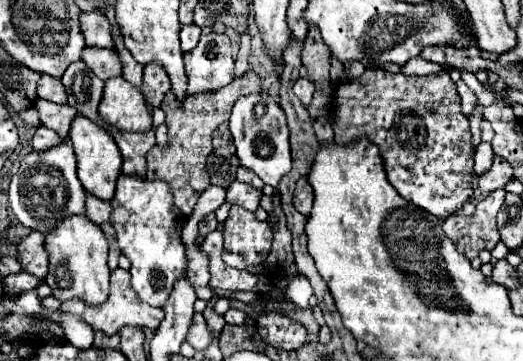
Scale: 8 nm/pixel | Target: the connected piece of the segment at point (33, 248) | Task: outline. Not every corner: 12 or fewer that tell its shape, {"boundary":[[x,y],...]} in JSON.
{"boundary":[[42,232],[20,240],[18,260],[38,278],[48,274]]}

